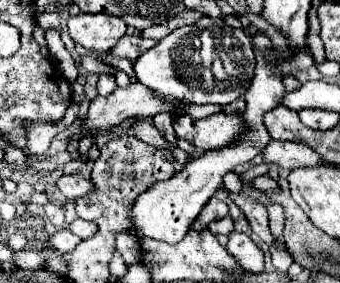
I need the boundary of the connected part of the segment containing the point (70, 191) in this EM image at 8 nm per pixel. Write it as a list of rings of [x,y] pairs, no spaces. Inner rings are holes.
[[[62,175],[58,181],[56,181],[56,187],[62,191],[64,197],[68,199],[78,199],[82,195],[86,195],[90,189],[92,189],[92,183],[80,175]]]

